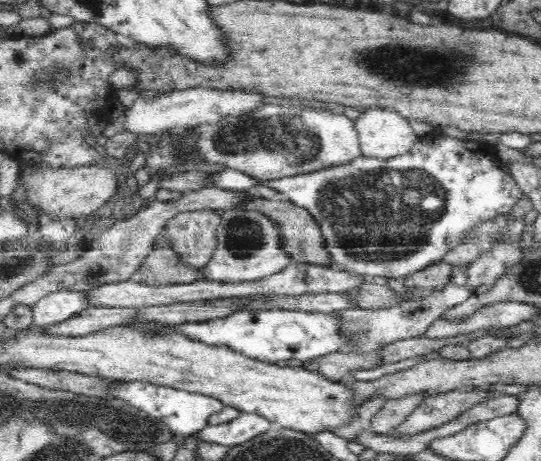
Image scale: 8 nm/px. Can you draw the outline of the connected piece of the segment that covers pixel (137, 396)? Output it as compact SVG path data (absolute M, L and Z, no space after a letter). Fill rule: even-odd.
M107 380L109 390L113 392L113 397L119 399L132 407L141 409L149 416L161 420L175 437L180 440L185 439L185 435L191 433L199 433L201 429L208 427L209 419L217 413L221 412L224 405L222 401L203 395L202 393L189 393L181 390L174 390L170 387L146 384L144 381L114 381Z

